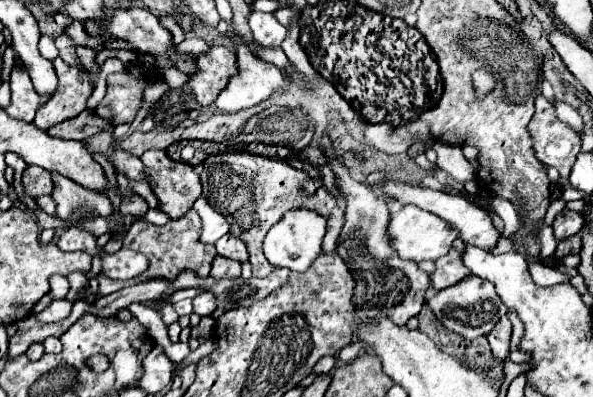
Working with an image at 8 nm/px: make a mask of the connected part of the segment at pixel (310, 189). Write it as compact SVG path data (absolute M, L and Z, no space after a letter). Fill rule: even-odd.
M225 152L209 156L203 162L203 174L201 174L201 184L203 184L203 196L207 198L209 206L223 214L227 222L231 224L231 234L241 238L247 244L249 250L249 264L253 268L253 276L267 276L275 268L267 262L263 256L263 238L269 232L273 224L277 224L285 212L307 208L315 210L321 216L327 218L327 232L322 242L324 253L333 253L335 242L339 238L341 226L343 226L343 208L337 206L337 198L323 190L305 170L297 170L285 160L261 160L257 154L249 152ZM217 162L225 164L233 172L217 172ZM231 174L239 174L241 178L231 178Z

